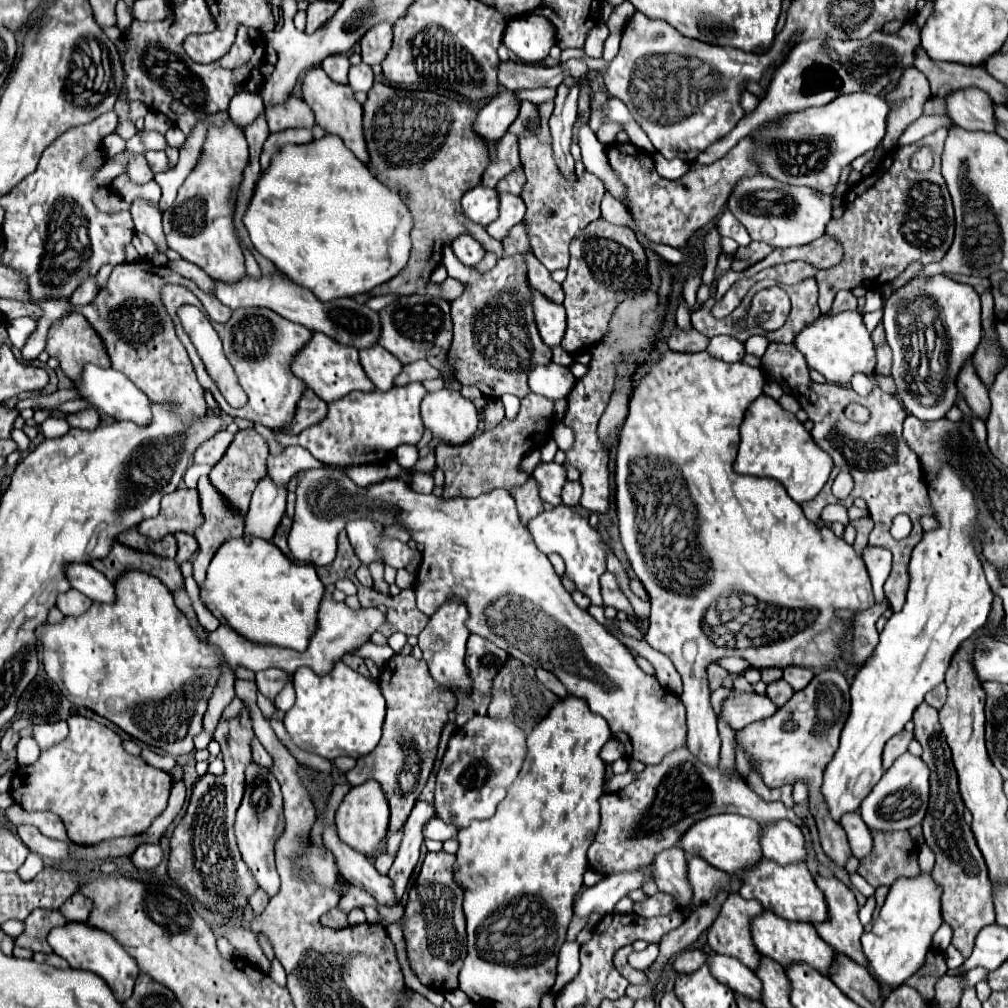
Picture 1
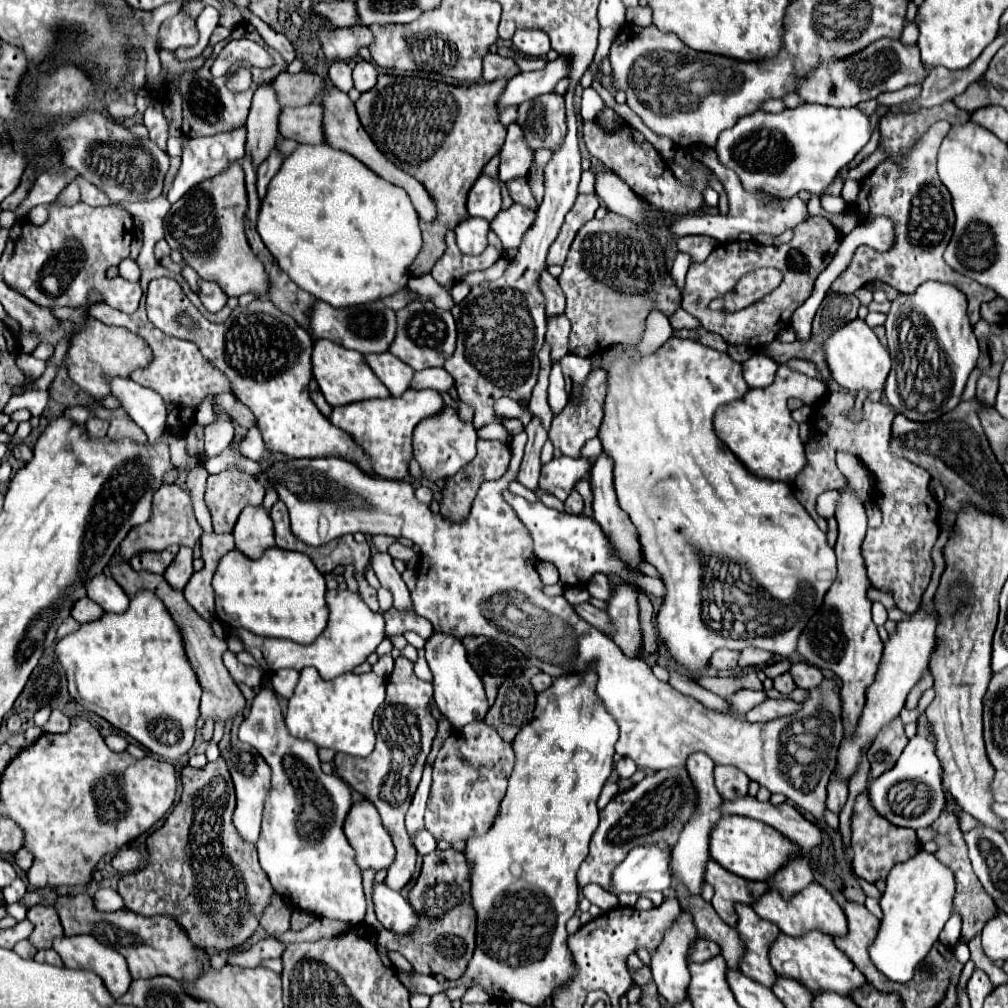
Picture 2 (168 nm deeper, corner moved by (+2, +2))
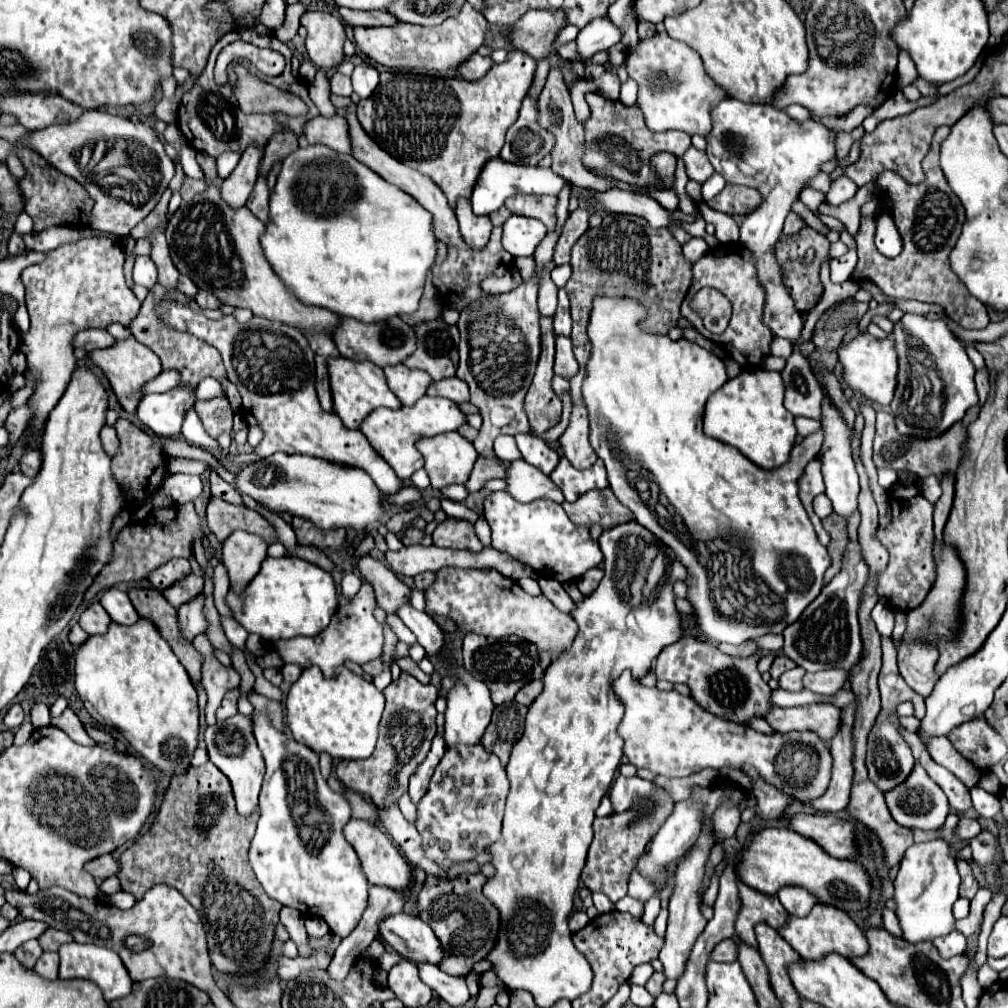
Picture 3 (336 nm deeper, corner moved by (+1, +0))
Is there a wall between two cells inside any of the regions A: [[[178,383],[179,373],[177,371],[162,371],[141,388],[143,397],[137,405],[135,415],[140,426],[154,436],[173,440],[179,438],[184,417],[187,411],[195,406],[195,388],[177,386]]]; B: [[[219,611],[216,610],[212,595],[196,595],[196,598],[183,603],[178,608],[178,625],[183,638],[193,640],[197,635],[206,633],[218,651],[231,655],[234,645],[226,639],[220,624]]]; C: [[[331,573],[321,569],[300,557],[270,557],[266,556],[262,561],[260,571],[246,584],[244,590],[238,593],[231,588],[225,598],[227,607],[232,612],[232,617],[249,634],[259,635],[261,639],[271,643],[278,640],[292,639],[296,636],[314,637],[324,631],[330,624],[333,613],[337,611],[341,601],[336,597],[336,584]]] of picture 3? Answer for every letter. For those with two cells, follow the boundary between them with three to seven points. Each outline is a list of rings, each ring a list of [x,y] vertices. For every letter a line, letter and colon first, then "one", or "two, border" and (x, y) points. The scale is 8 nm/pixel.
A: two, border (177, 386), (159, 393), (143, 395)
B: two, border (205, 595), (204, 612), (208, 622), (205, 628), (206, 632)
C: one

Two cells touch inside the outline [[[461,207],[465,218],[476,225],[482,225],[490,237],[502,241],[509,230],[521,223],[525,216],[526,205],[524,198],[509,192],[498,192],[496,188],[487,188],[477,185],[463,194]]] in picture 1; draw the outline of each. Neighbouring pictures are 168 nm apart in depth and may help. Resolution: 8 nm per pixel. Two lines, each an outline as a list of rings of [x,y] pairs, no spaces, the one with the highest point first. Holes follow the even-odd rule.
[[[477,185],[463,194],[461,207],[467,220],[485,228],[499,215],[498,191]]]
[[[498,192],[498,199],[499,215],[484,229],[487,230],[490,237],[502,241],[513,226],[523,221],[526,205],[524,198],[509,192]]]

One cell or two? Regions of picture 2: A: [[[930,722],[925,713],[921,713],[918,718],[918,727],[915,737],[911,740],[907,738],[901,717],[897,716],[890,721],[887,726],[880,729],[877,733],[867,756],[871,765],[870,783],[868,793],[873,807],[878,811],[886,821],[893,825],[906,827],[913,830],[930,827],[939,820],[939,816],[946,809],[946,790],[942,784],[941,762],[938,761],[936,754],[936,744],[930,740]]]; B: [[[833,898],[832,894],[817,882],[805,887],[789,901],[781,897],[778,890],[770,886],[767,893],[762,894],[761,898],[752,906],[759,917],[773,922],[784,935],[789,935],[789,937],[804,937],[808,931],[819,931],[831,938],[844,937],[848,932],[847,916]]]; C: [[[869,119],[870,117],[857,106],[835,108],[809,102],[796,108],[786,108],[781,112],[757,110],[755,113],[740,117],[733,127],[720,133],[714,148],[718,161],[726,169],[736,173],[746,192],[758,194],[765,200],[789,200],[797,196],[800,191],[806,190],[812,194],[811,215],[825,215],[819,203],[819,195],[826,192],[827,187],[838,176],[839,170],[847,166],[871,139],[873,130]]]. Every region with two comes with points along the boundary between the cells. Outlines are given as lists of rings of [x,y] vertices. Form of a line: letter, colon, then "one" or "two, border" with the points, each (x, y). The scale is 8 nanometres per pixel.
A: two, border (909, 740), (896, 763), (887, 771), (870, 780)
B: one
C: one

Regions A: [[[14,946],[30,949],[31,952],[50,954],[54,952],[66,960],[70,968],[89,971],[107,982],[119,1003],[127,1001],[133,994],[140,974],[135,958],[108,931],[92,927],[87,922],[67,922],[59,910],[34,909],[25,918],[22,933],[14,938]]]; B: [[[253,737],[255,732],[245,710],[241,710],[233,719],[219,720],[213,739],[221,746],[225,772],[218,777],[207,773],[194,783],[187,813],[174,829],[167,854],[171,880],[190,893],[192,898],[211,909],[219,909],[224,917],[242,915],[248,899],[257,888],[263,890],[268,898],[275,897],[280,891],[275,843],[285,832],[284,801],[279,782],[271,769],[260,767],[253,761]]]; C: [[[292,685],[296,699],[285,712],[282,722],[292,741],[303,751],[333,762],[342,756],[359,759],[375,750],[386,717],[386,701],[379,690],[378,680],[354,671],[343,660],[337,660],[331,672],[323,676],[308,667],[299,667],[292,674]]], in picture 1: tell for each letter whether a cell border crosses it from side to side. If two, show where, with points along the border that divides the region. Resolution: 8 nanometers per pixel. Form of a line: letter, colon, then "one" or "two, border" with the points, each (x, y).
A: two, border (67, 922), (55, 926), (47, 934), (46, 941), (52, 951)
B: two, border (253, 763), (244, 771), (244, 791), (235, 811), (233, 833), (240, 857), (258, 887)
C: one

